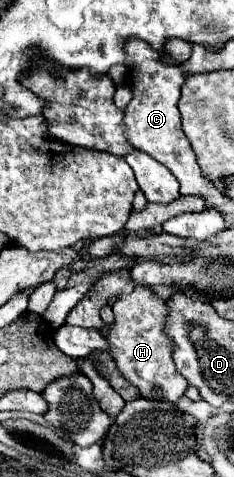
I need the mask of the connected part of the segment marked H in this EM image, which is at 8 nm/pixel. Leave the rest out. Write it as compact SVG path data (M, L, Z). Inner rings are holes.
M135 286L135 290L127 296L121 296L113 304L115 322L109 326L107 342L113 348L111 356L117 362L121 374L139 388L143 398L149 400L169 400L177 402L187 390L187 380L177 372L171 358L171 340L163 332L165 324L165 300L161 300L151 288Z

